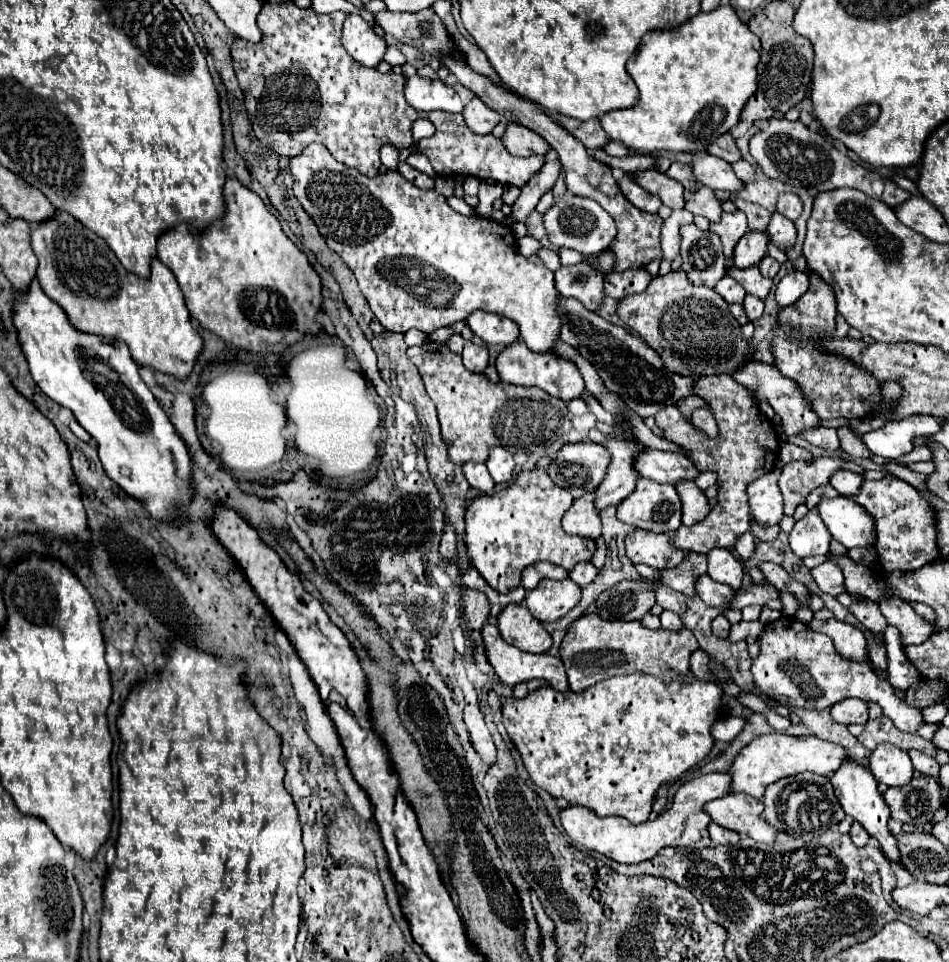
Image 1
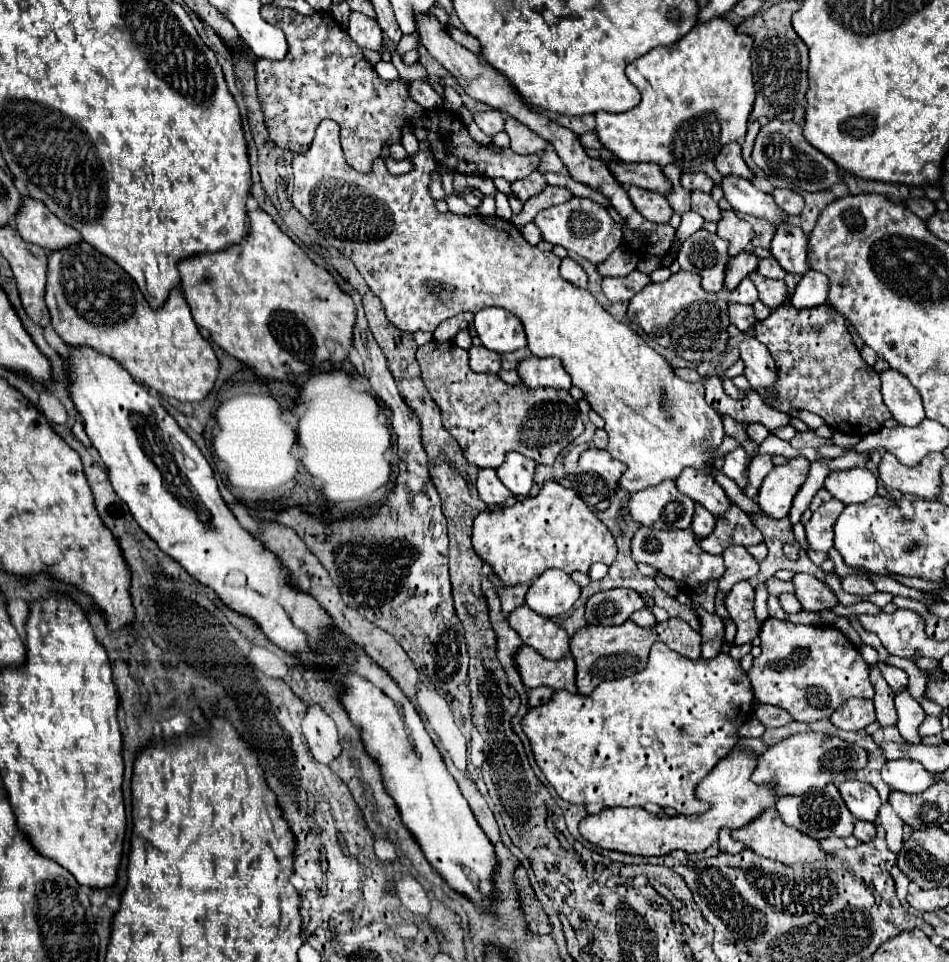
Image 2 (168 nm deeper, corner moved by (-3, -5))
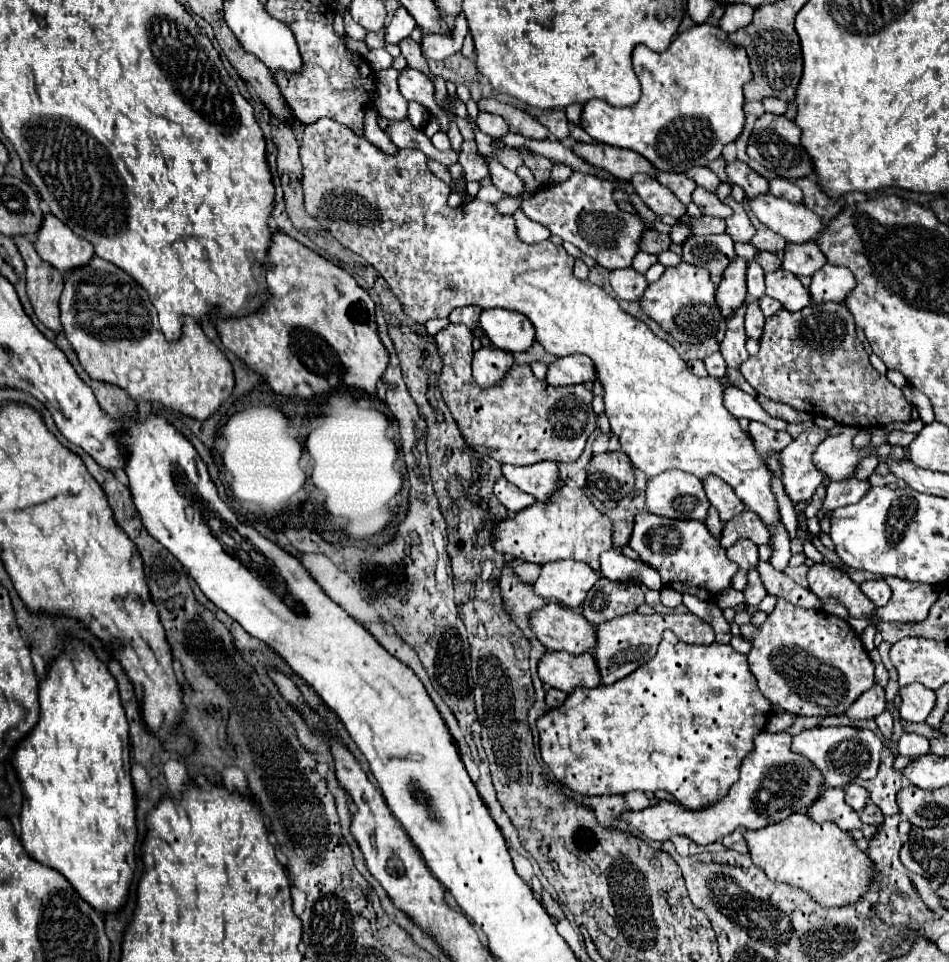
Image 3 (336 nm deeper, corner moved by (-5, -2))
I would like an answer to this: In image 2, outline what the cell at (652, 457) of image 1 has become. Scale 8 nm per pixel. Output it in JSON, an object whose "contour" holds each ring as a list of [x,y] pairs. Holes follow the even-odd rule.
{"contour":[[[685,468],[675,484],[679,486],[679,492],[705,506],[715,516],[721,516],[731,506],[723,488],[709,474],[695,472],[695,468]]]}

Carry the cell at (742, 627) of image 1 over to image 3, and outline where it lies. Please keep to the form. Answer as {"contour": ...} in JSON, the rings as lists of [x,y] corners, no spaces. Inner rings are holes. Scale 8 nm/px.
{"contour":[[[665,631],[659,651],[649,663],[641,665],[629,677],[625,677],[609,687],[601,685],[595,689],[575,689],[561,707],[551,709],[543,717],[537,719],[537,729],[539,729],[539,745],[541,745],[543,761],[549,765],[553,775],[573,791],[579,791],[583,795],[617,795],[617,793],[629,793],[629,791],[663,789],[663,791],[669,791],[687,809],[701,809],[705,805],[721,801],[727,795],[729,787],[739,777],[739,765],[741,765],[743,757],[753,749],[753,739],[757,733],[763,731],[769,717],[771,717],[771,703],[763,697],[763,693],[759,693],[757,681],[755,681],[753,673],[749,671],[747,655],[737,653],[731,645],[721,645],[717,641],[713,641],[711,645],[689,645],[689,643],[679,641],[671,631]]]}

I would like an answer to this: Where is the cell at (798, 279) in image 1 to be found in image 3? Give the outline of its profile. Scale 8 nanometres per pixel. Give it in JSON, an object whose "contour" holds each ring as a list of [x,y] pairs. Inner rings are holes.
{"contour":[[[827,263],[813,275],[809,293],[815,303],[843,303],[855,285],[857,281],[847,267]]]}

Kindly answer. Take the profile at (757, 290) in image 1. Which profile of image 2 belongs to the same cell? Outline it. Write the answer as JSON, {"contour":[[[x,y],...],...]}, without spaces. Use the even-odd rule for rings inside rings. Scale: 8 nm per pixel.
{"contour":[[[751,272],[749,280],[759,290],[759,300],[765,306],[769,306],[771,310],[777,308],[777,306],[781,306],[787,300],[787,286],[785,286],[783,280],[771,280],[771,278],[759,276],[757,272]]]}

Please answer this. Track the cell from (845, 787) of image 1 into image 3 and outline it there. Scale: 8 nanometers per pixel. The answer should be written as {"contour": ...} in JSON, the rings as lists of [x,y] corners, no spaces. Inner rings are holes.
{"contour":[[[851,783],[851,785],[845,787],[845,803],[851,805],[855,811],[861,811],[865,807],[867,797],[869,797],[867,789],[863,789],[863,787],[855,785],[855,783]]]}

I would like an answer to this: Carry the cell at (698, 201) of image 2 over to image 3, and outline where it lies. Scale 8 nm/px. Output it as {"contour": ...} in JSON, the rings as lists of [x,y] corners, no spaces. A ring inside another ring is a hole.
{"contour":[[[697,187],[697,189],[693,191],[693,203],[699,205],[699,209],[701,209],[703,215],[723,217],[723,219],[725,219],[725,217],[729,217],[729,215],[733,213],[733,209],[727,207],[725,203],[721,203],[715,193],[709,193],[709,191],[703,189],[703,187]]]}

